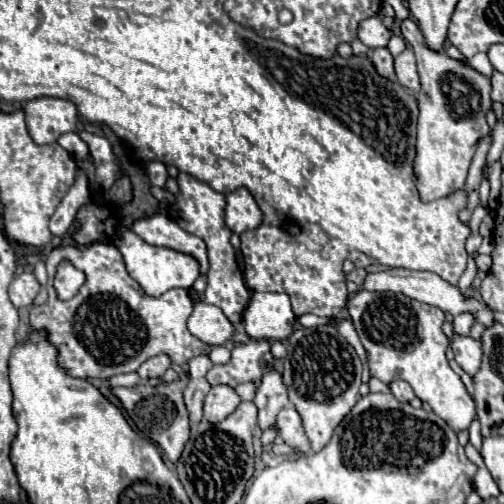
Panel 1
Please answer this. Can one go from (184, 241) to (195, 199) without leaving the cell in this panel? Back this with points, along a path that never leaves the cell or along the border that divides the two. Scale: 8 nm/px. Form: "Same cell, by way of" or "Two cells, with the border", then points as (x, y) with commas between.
Two cells, with the border (176, 221), (184, 231), (188, 231), (188, 233), (192, 233), (192, 235), (196, 235), (196, 237), (204, 240), (209, 259), (207, 274)

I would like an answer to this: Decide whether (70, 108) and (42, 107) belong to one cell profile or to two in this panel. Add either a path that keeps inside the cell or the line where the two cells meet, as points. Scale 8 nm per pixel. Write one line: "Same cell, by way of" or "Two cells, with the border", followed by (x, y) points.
Same cell, by way of (55, 112)

